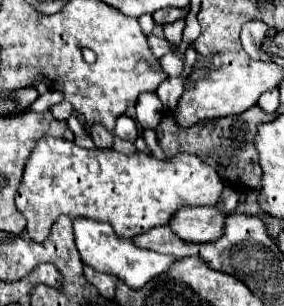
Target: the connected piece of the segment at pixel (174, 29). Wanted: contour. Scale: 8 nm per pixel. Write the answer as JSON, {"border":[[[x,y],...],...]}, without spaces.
{"border":[[[179,19],[177,22],[173,22],[173,24],[165,24],[165,26],[163,26],[165,38],[167,38],[171,44],[179,44],[179,42],[182,41],[185,25],[185,19]]]}

